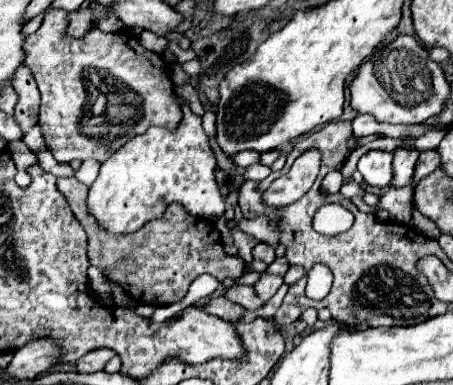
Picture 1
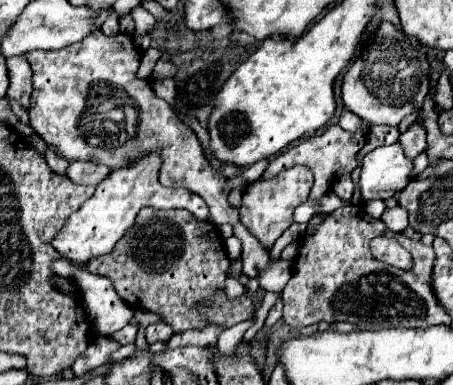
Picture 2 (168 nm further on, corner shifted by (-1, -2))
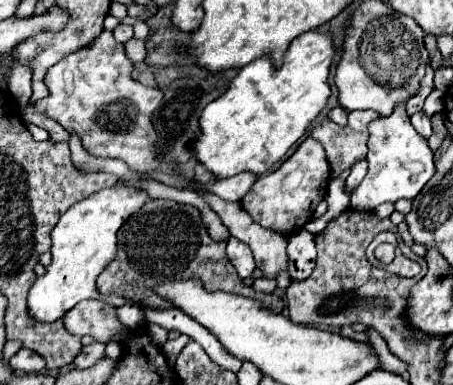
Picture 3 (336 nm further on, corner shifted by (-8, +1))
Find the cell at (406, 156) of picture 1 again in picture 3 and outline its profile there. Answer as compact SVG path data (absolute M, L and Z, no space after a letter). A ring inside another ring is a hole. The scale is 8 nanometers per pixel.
M418 111L418 113L414 113L412 117L412 125L414 125L414 129L424 137L424 139L428 139L430 135L432 135L432 125L430 125L430 117L424 113L424 111Z

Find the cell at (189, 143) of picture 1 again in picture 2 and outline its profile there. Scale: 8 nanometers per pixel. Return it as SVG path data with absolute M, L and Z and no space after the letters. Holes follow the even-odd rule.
M149 152L135 162L129 162L127 168L111 170L111 174L97 184L95 194L73 214L69 216L65 228L61 234L53 240L53 246L67 256L69 260L75 262L89 262L91 258L99 254L107 254L113 250L117 240L135 224L135 218L141 208L151 206L155 210L161 208L185 208L197 220L207 220L209 218L209 206L201 196L183 190L183 188L165 188L159 184L159 172L161 168L161 154L159 152Z

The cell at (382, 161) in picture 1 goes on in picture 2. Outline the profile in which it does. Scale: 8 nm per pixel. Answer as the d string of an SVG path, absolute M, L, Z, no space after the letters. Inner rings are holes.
M381 146L363 158L361 198L391 198L401 192L411 176L413 162L403 156L401 146Z

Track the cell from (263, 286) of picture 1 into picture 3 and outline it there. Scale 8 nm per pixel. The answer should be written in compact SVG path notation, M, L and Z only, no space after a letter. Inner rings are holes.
M306 137L306 141L294 151L292 157L288 157L274 173L262 175L260 181L250 187L250 191L242 199L242 209L246 209L250 217L266 229L298 231L314 215L318 201L326 195L328 181L330 169L324 147L316 139Z

